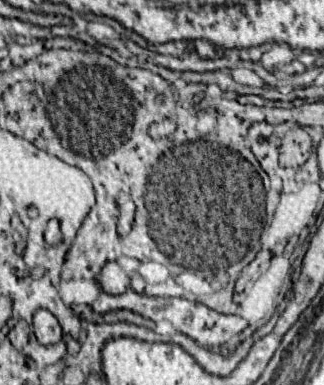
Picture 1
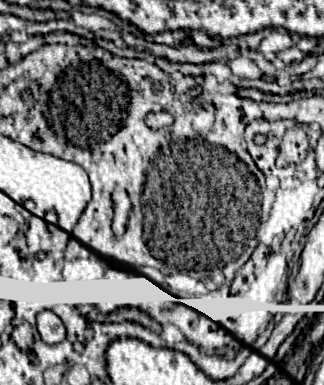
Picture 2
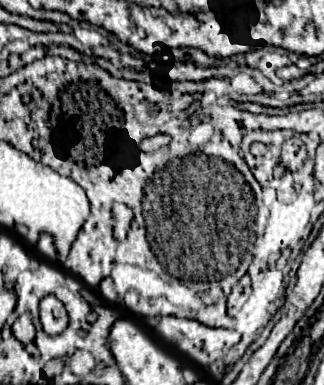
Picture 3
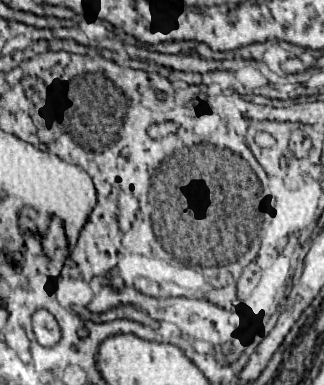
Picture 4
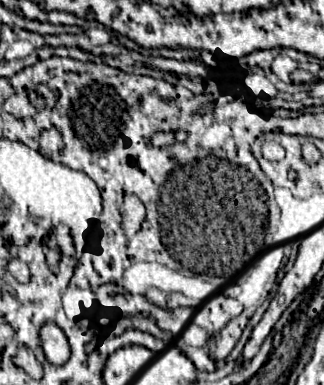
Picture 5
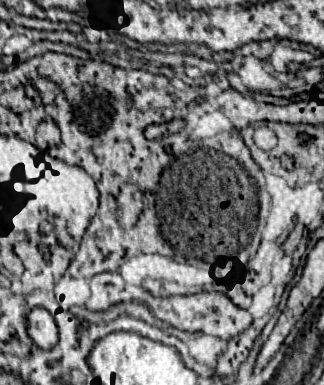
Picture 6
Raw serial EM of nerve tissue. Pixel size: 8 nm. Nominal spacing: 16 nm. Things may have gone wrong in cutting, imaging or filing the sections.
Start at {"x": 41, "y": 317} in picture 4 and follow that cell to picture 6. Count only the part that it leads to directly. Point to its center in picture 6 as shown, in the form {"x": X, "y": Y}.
{"x": 42, "y": 328}

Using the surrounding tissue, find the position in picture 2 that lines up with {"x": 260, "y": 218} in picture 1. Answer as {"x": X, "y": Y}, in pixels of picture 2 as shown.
{"x": 256, "y": 216}

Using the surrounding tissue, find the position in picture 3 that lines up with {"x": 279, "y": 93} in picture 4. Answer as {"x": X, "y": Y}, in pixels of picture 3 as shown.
{"x": 275, "y": 100}

